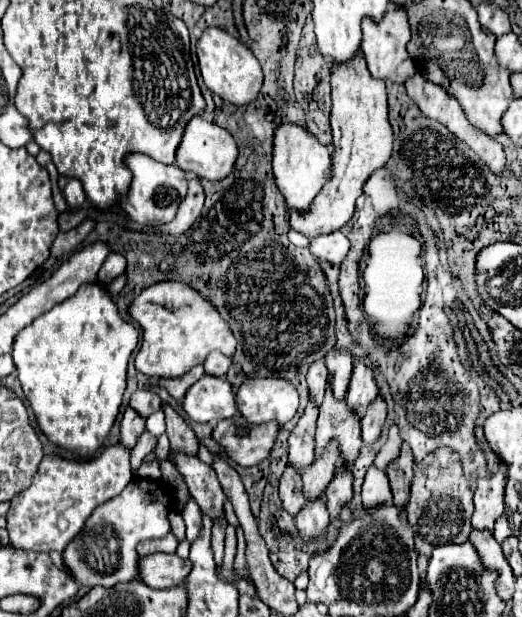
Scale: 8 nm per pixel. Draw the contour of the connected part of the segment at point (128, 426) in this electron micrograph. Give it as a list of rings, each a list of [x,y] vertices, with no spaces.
[[[126,408],[124,412],[124,418],[120,422],[120,432],[122,432],[122,444],[126,448],[134,448],[138,438],[144,434],[146,430],[146,420],[142,416],[138,416],[132,408]]]

